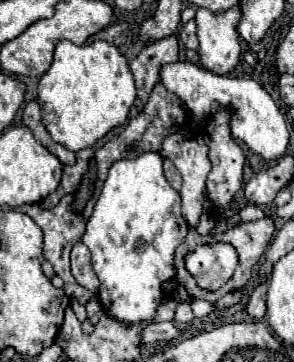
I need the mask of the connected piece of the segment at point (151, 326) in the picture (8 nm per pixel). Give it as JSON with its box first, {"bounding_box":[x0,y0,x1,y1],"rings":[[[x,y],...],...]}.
{"bounding_box":[142,323,184,343],"rings":[[[148,323],[148,327],[142,331],[142,343],[154,343],[154,341],[174,341],[184,331],[180,331],[174,323]]]}

